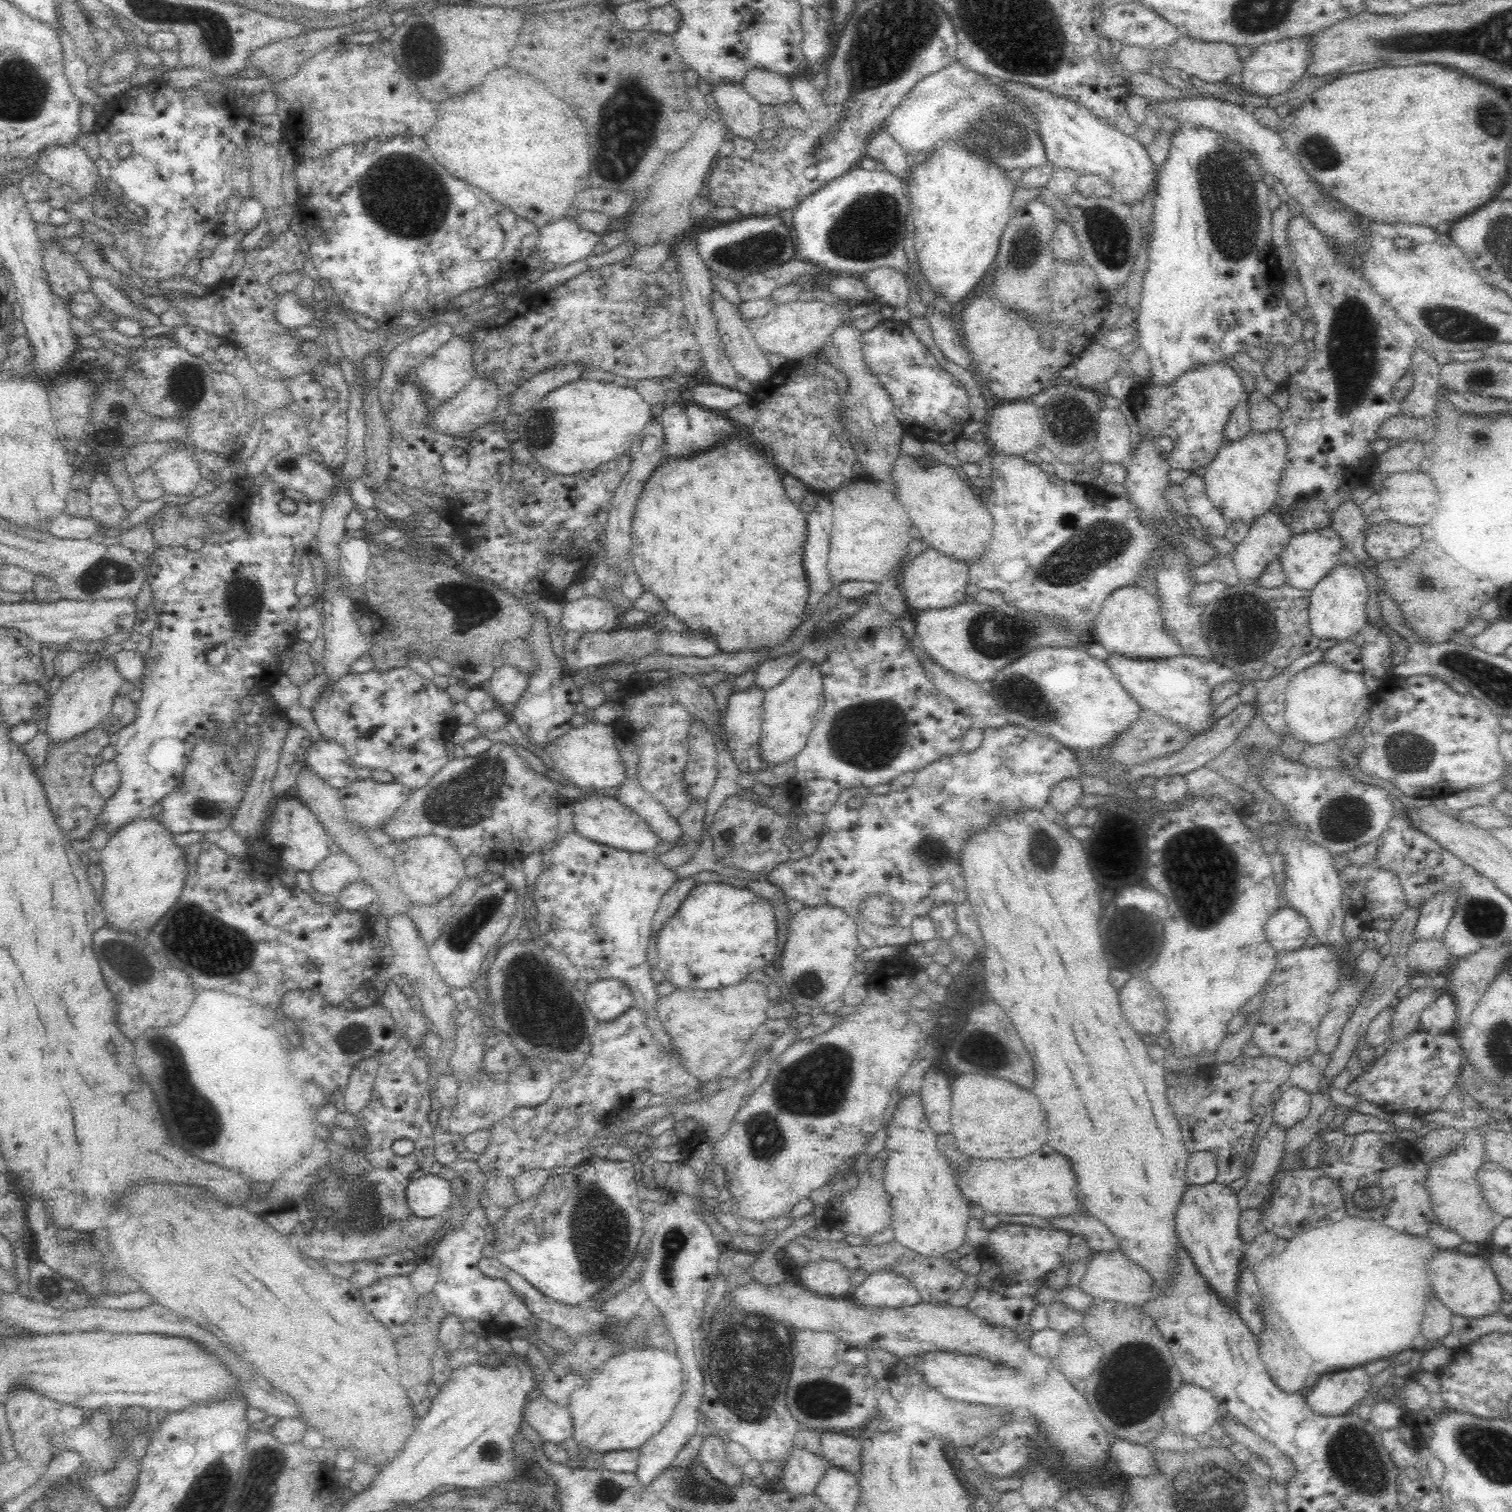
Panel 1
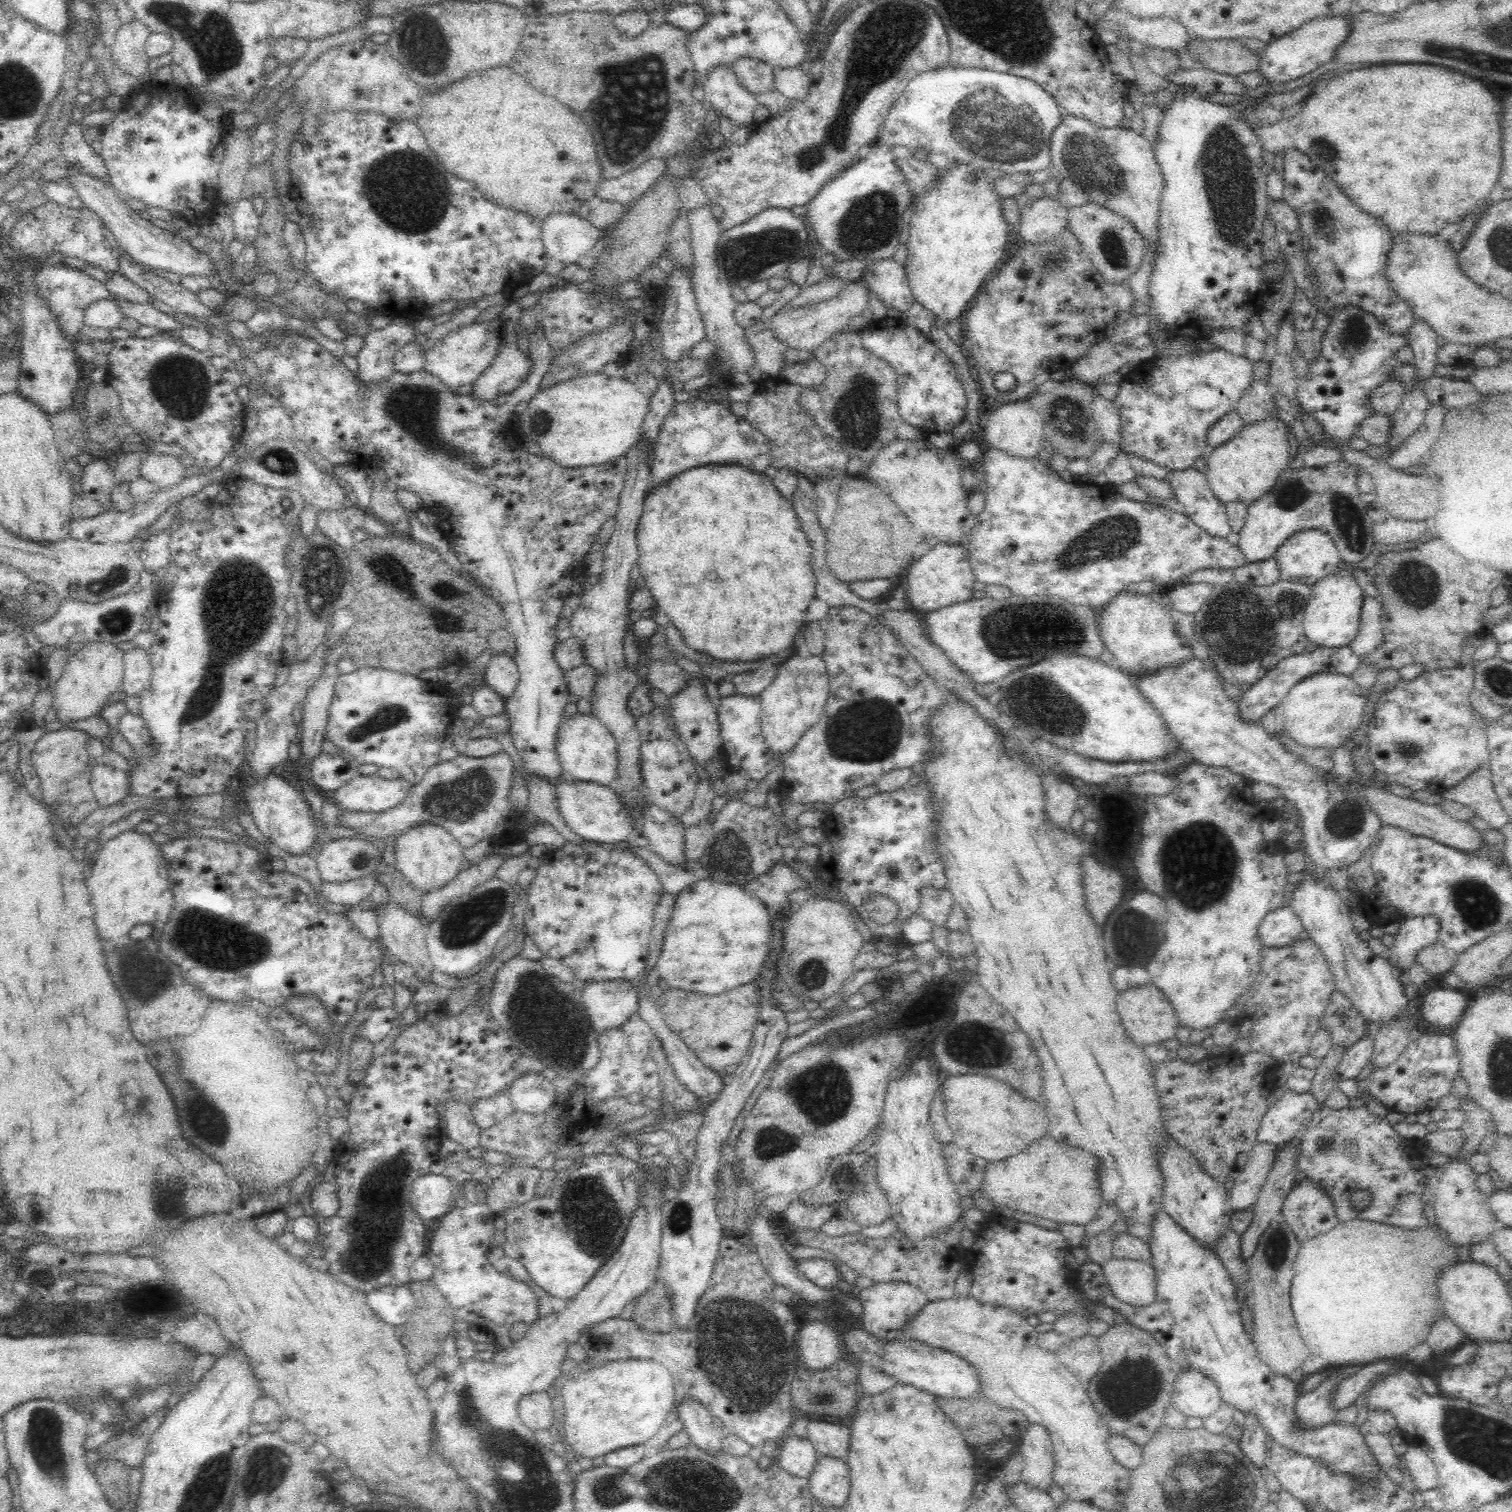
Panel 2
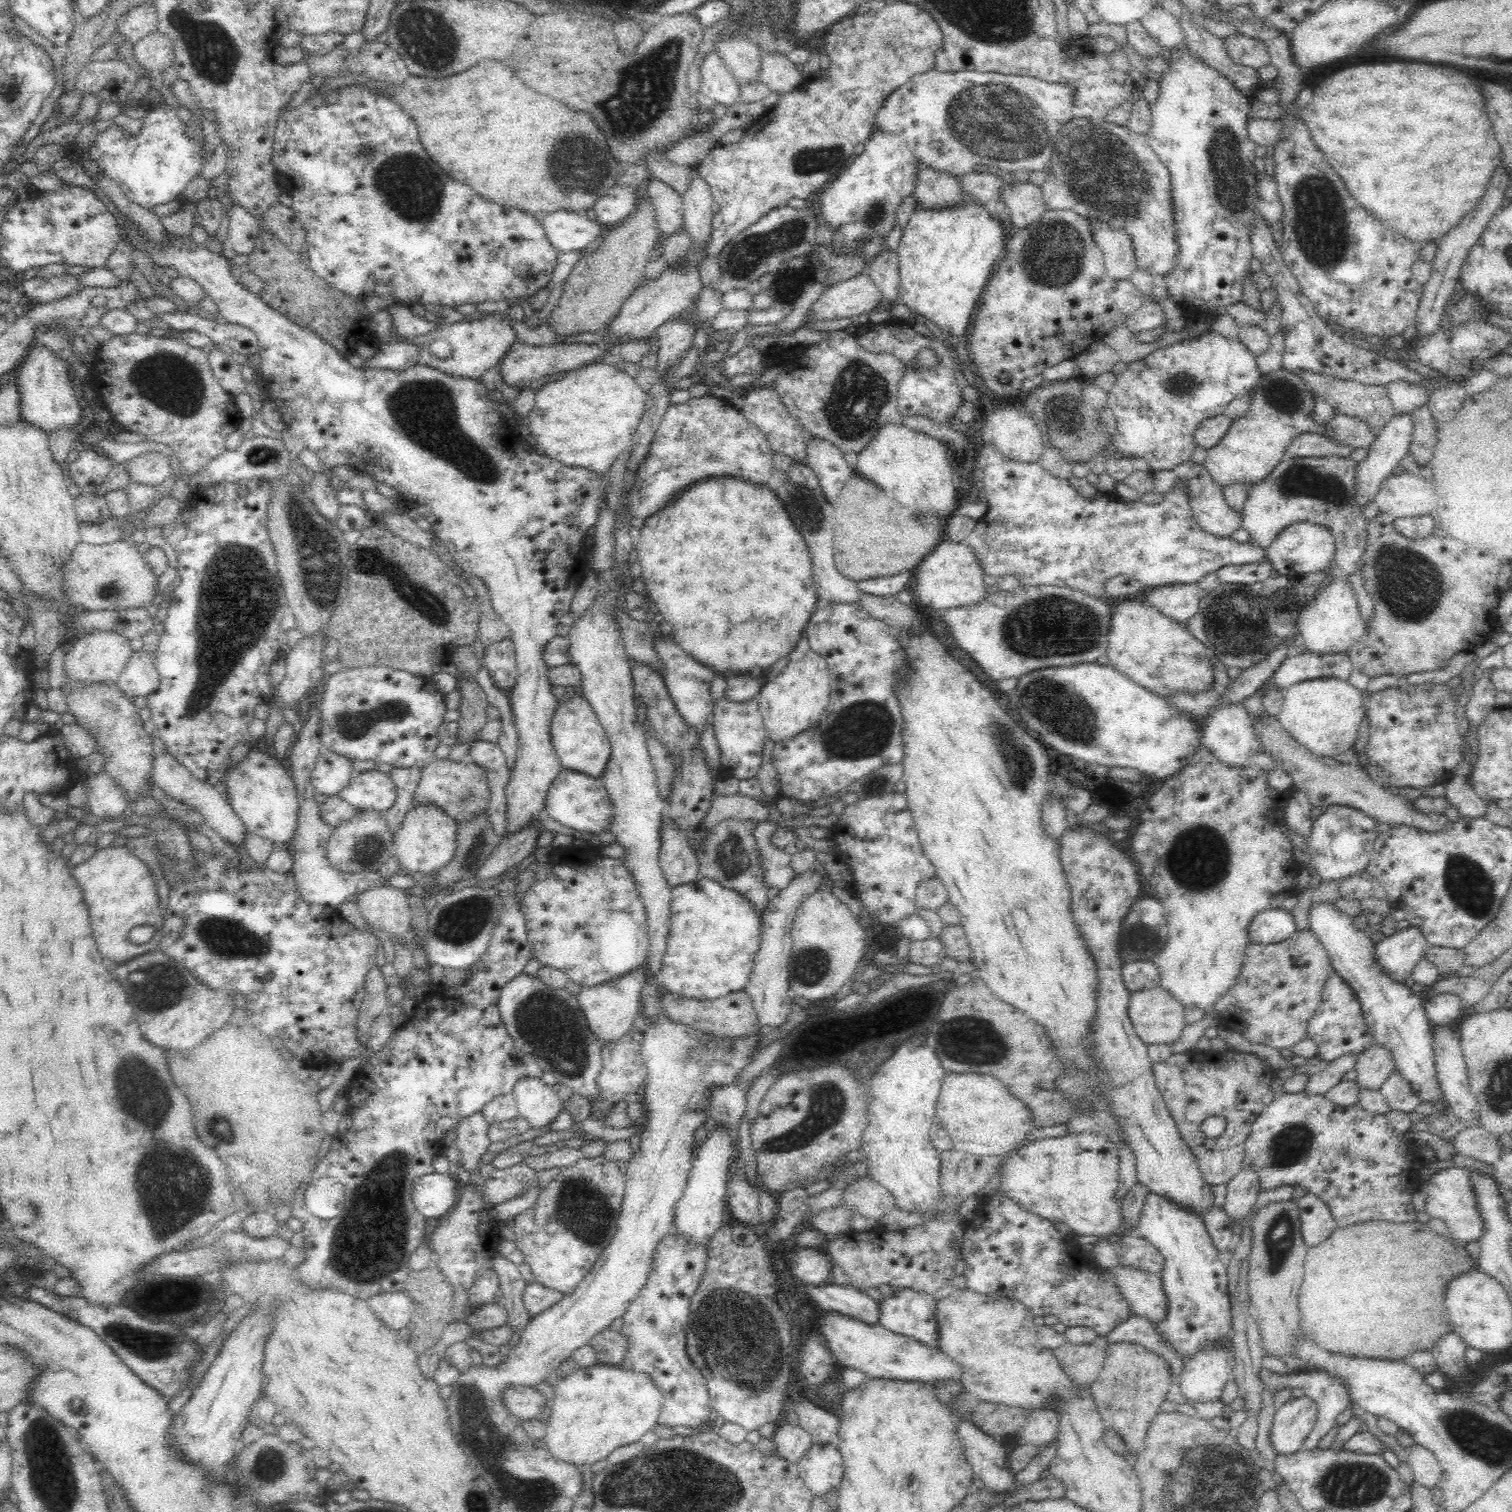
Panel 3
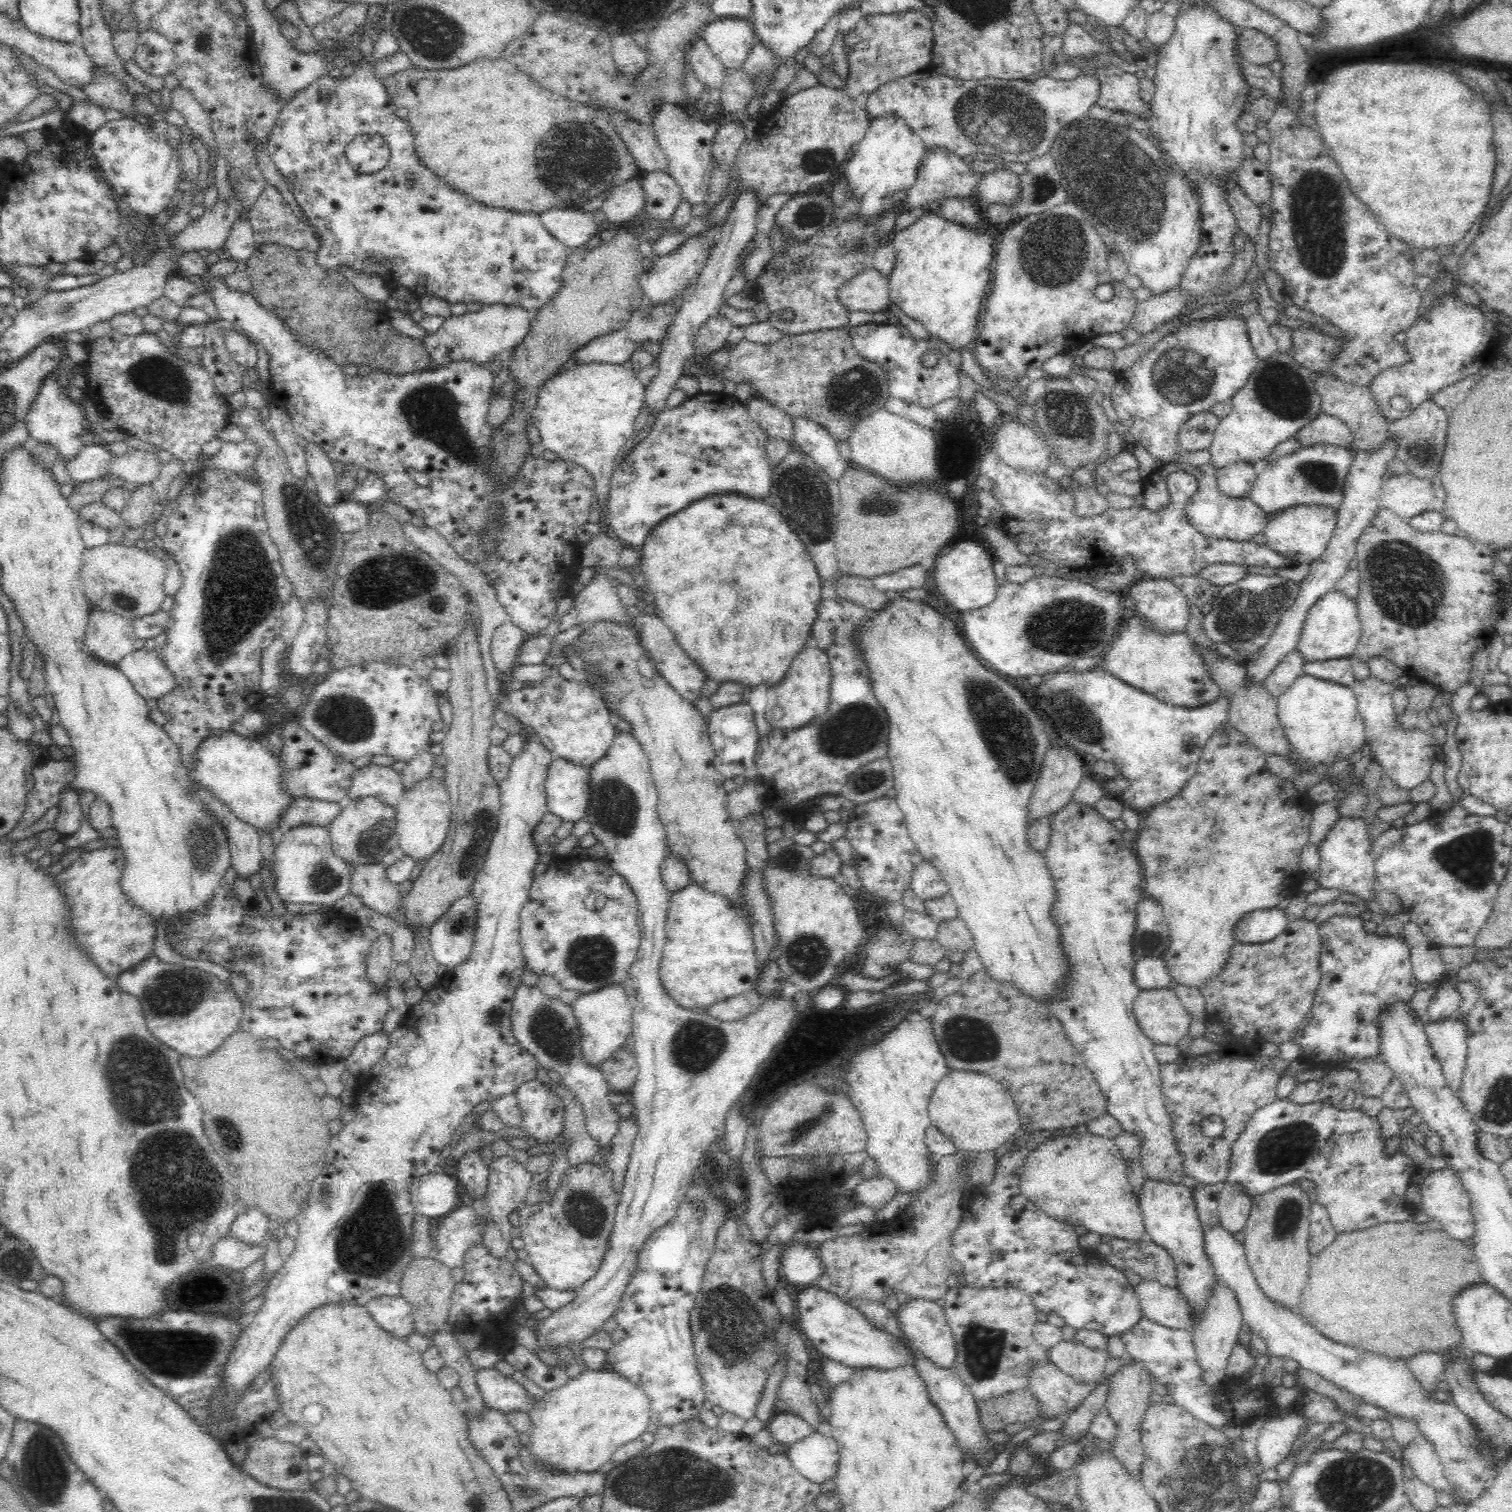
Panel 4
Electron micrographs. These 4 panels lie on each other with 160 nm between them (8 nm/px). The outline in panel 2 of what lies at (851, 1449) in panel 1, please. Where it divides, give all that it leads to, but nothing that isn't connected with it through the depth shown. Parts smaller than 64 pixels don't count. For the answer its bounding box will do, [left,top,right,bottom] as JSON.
[808,1419,850,1460]

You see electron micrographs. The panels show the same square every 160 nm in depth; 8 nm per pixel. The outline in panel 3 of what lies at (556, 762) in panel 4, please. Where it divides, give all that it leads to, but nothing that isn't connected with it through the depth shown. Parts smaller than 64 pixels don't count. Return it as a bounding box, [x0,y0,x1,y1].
[544,769,613,833]

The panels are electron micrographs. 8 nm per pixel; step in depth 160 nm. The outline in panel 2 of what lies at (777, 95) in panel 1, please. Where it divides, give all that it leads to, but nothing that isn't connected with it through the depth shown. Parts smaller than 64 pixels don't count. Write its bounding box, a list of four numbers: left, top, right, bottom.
[734,57,776,94]

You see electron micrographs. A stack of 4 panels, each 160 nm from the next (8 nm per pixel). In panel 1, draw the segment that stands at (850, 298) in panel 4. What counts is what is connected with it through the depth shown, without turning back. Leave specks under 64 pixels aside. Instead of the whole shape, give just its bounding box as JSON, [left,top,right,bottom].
[740,296,862,361]

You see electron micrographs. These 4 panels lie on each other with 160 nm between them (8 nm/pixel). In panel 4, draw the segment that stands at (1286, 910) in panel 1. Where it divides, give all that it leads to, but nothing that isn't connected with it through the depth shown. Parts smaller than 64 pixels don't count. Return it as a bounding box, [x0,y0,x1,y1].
[1234,907,1290,944]

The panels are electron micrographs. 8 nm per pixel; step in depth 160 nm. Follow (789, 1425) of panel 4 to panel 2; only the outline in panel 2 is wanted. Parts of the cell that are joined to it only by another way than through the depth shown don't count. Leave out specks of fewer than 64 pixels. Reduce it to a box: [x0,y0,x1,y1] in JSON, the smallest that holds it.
[775,1436,819,1479]

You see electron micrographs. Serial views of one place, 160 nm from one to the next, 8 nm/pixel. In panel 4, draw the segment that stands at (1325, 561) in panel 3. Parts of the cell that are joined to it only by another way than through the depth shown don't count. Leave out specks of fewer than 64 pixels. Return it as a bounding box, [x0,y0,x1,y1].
[1264,505,1337,564]

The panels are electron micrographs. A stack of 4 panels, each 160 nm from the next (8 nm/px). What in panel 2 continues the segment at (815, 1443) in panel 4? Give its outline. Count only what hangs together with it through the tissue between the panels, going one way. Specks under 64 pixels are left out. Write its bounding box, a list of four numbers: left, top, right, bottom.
[809,1457,851,1508]

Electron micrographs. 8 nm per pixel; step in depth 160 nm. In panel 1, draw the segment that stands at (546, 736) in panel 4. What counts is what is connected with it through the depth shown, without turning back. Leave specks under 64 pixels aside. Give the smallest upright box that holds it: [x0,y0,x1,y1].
[541,715,627,792]

